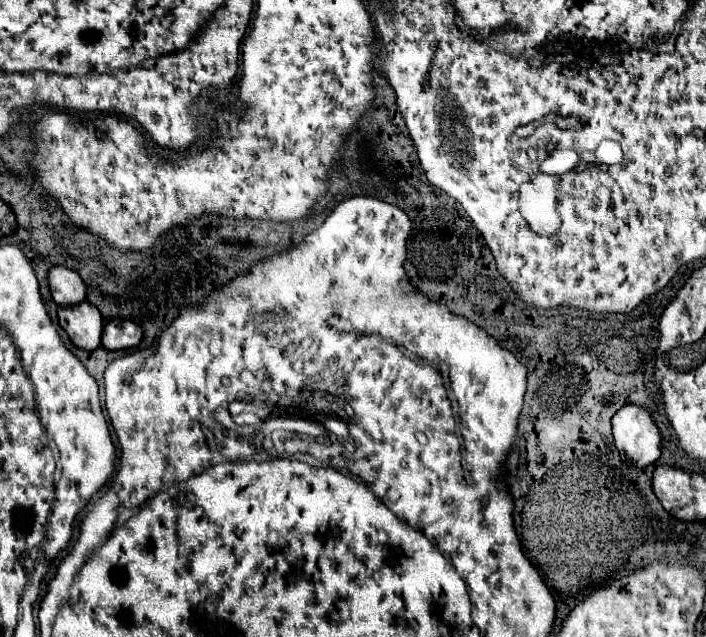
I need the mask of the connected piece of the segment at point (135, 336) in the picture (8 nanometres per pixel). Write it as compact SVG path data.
M114 318L104 324L102 330L102 348L106 350L124 350L138 346L142 340L142 328L132 320Z

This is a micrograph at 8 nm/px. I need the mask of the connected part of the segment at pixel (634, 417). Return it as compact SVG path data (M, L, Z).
M626 404L612 416L612 438L614 448L636 468L646 468L660 458L660 432L652 416L636 404Z

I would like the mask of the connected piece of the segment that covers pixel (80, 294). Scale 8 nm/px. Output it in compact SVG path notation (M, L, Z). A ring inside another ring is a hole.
M54 266L48 272L48 288L50 288L50 296L58 306L70 306L70 304L78 304L86 298L86 288L82 278L64 268L64 266Z

